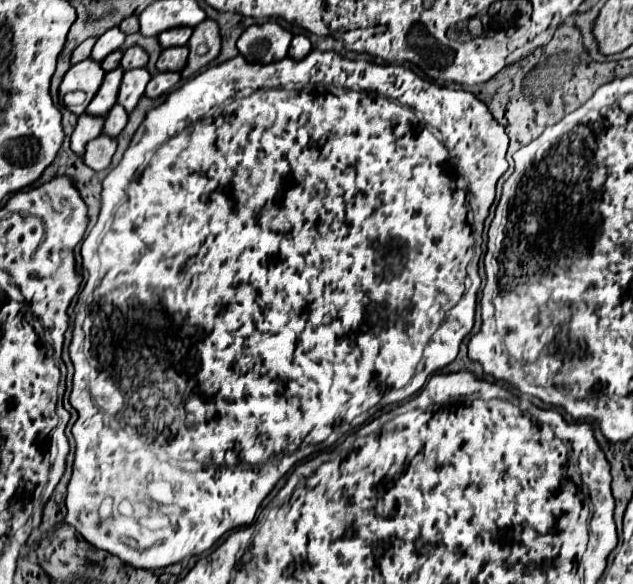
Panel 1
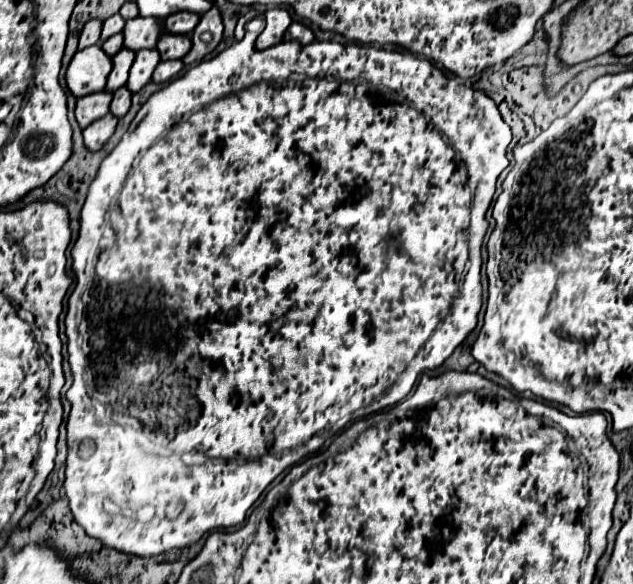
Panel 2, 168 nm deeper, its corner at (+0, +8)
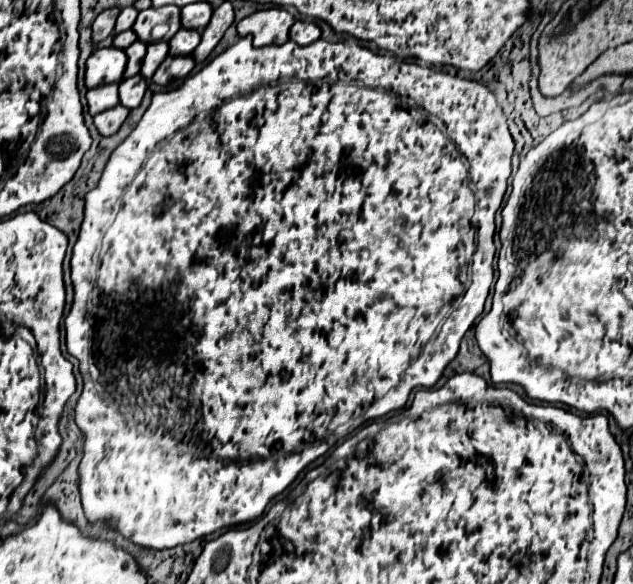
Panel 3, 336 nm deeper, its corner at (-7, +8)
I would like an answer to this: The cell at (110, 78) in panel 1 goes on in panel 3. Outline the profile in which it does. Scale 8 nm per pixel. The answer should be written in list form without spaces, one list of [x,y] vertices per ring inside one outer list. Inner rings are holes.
[[[134,41],[128,49],[126,49],[126,55],[128,55],[128,63],[126,63],[126,71],[124,71],[124,79],[136,75],[140,71],[140,65],[142,65],[142,59],[146,55],[146,43],[142,41]]]

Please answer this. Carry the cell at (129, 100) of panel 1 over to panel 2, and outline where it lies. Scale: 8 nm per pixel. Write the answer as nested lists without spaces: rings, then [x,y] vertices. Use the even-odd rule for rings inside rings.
[[[143,49],[137,53],[133,67],[129,71],[129,81],[127,81],[127,89],[131,89],[131,93],[137,93],[143,85],[147,85],[151,81],[153,69],[159,63],[159,51],[157,49]]]

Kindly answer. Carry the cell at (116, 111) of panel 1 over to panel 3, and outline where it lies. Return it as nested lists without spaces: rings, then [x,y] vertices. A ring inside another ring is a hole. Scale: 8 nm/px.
[[[140,73],[130,77],[130,79],[124,79],[120,83],[120,103],[126,109],[136,109],[144,97],[146,87],[148,87],[148,83],[144,81],[144,77]]]

